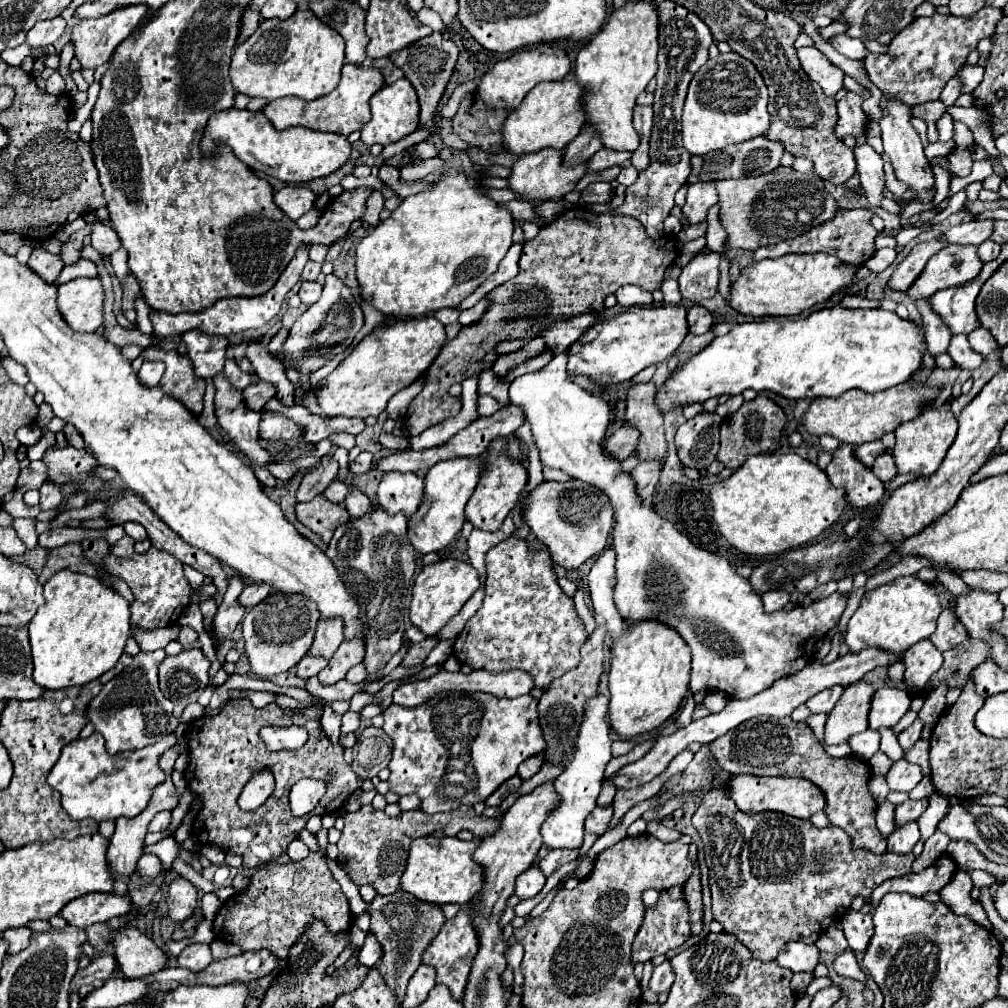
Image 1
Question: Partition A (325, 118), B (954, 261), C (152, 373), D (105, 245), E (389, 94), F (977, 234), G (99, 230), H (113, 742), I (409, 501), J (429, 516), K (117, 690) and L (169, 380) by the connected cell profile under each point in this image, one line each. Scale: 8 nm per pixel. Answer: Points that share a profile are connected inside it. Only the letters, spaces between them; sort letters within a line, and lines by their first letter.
A
B
C
D G
E
F
H K
I
J
L

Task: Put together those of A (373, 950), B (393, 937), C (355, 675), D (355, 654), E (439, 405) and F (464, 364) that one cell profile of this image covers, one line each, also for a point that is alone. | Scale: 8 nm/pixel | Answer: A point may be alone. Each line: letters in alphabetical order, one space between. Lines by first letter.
A
B
C
D
E F

